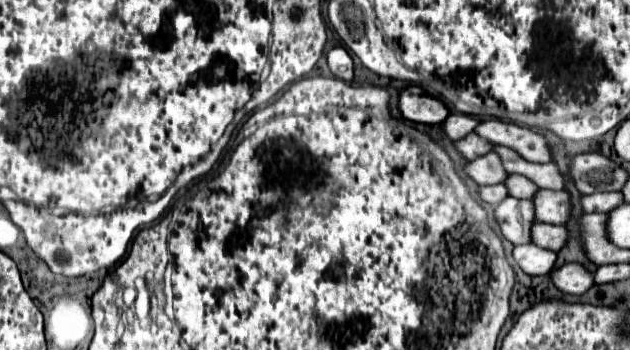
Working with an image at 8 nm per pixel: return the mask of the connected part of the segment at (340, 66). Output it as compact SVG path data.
M335 46L333 50L329 50L327 54L327 64L331 68L331 72L341 78L351 82L353 80L353 60L349 56L349 52L343 46Z

